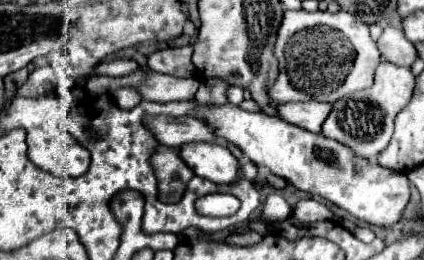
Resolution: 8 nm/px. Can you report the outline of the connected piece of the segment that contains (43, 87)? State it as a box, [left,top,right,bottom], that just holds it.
[19,66,53,98]

